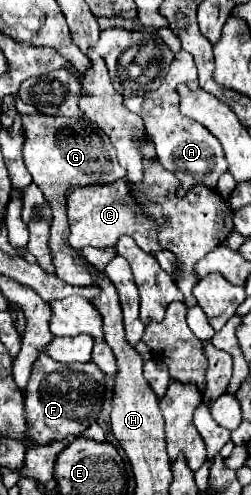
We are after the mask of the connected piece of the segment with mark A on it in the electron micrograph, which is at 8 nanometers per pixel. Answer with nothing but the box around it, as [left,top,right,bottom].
[125,50,227,188]

